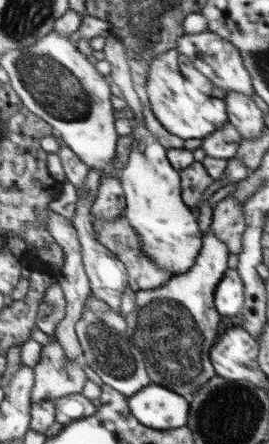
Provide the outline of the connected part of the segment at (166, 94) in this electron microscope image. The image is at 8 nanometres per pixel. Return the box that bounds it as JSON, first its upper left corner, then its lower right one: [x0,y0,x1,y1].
[146,48,230,141]

